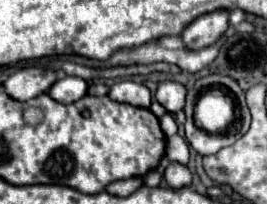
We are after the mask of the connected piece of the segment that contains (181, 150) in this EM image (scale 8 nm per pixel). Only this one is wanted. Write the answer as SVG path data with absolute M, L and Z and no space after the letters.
M178 134L167 138L165 154L171 161L176 161L182 165L187 165L190 158L189 145L185 139Z

